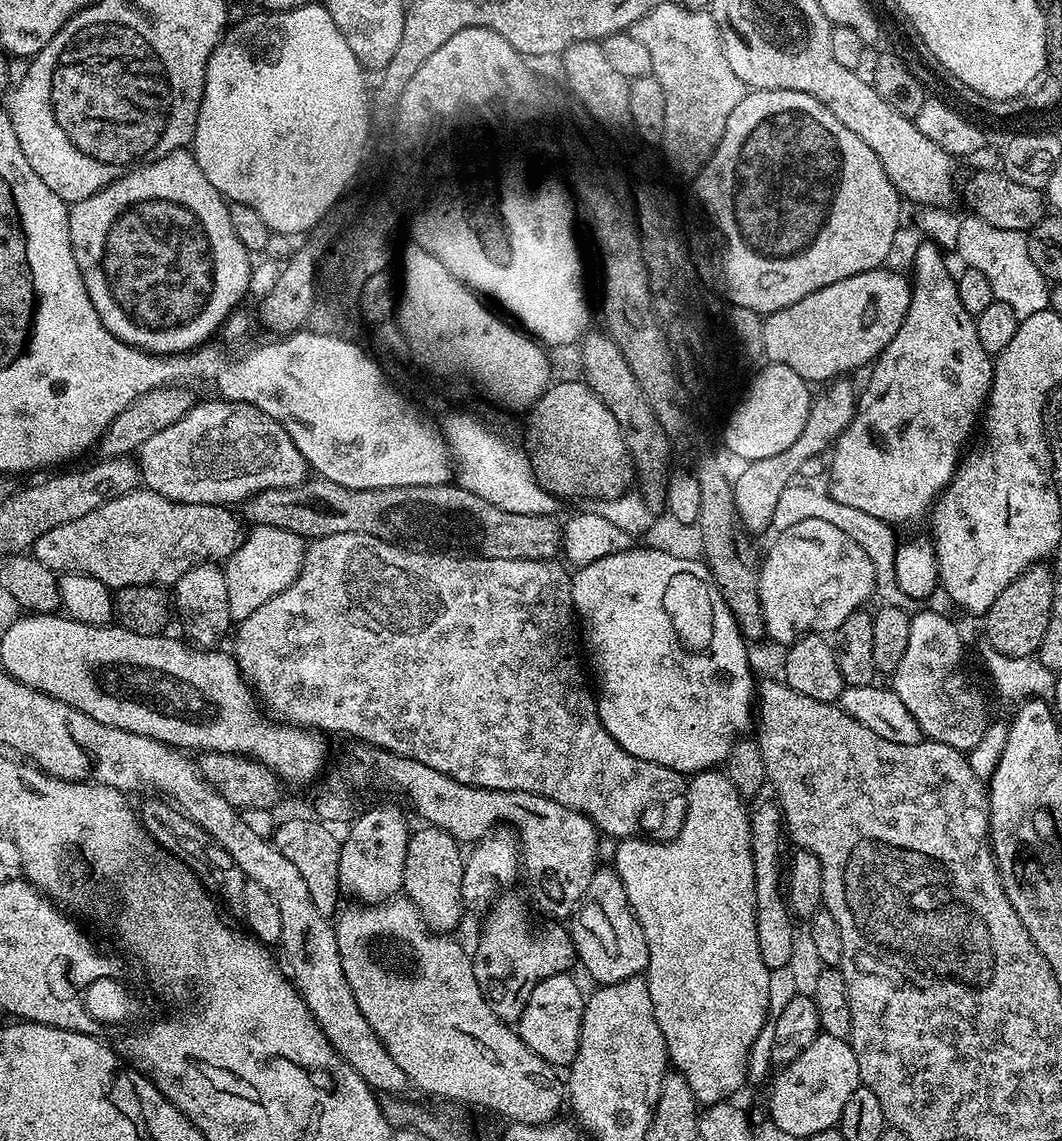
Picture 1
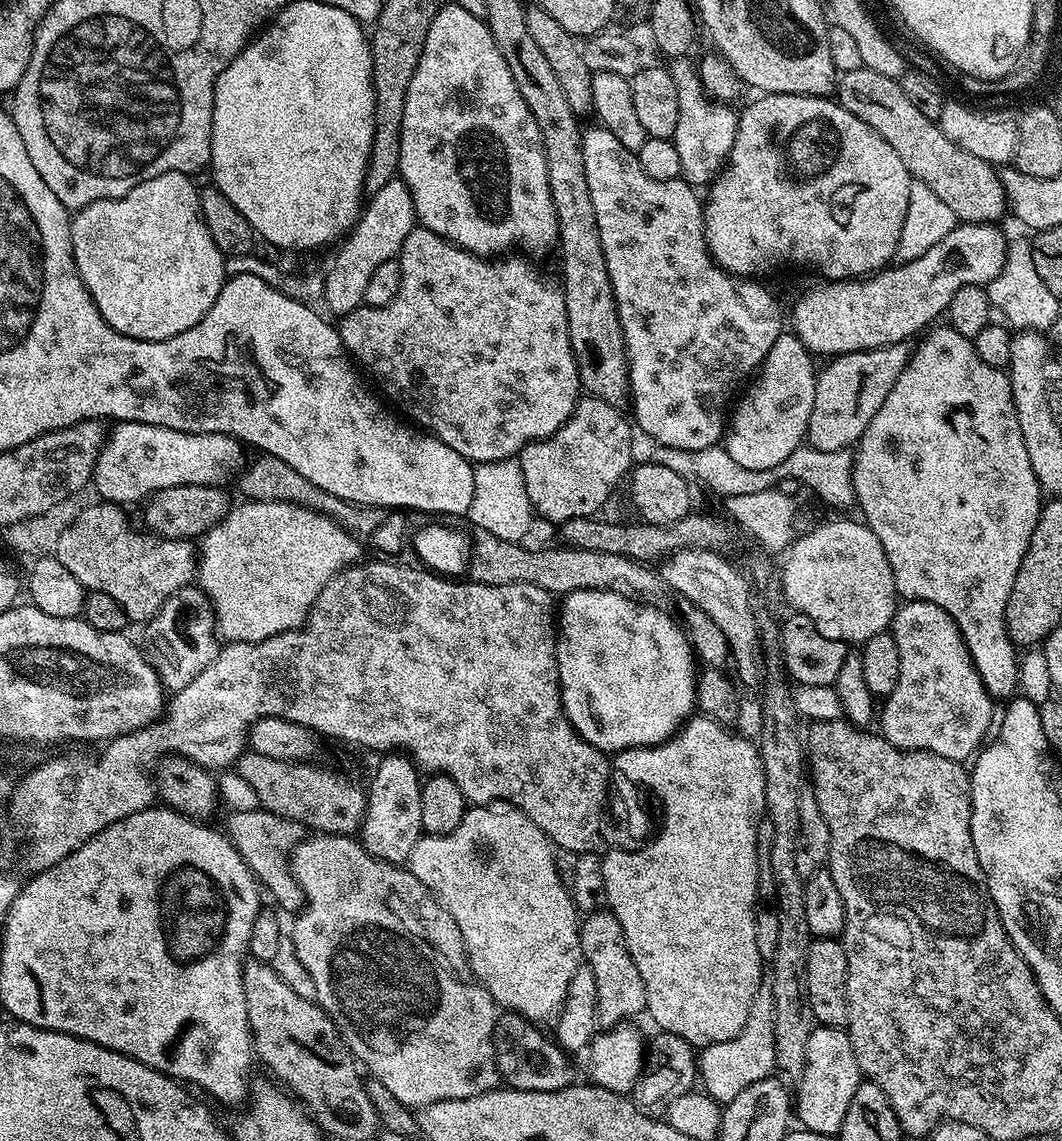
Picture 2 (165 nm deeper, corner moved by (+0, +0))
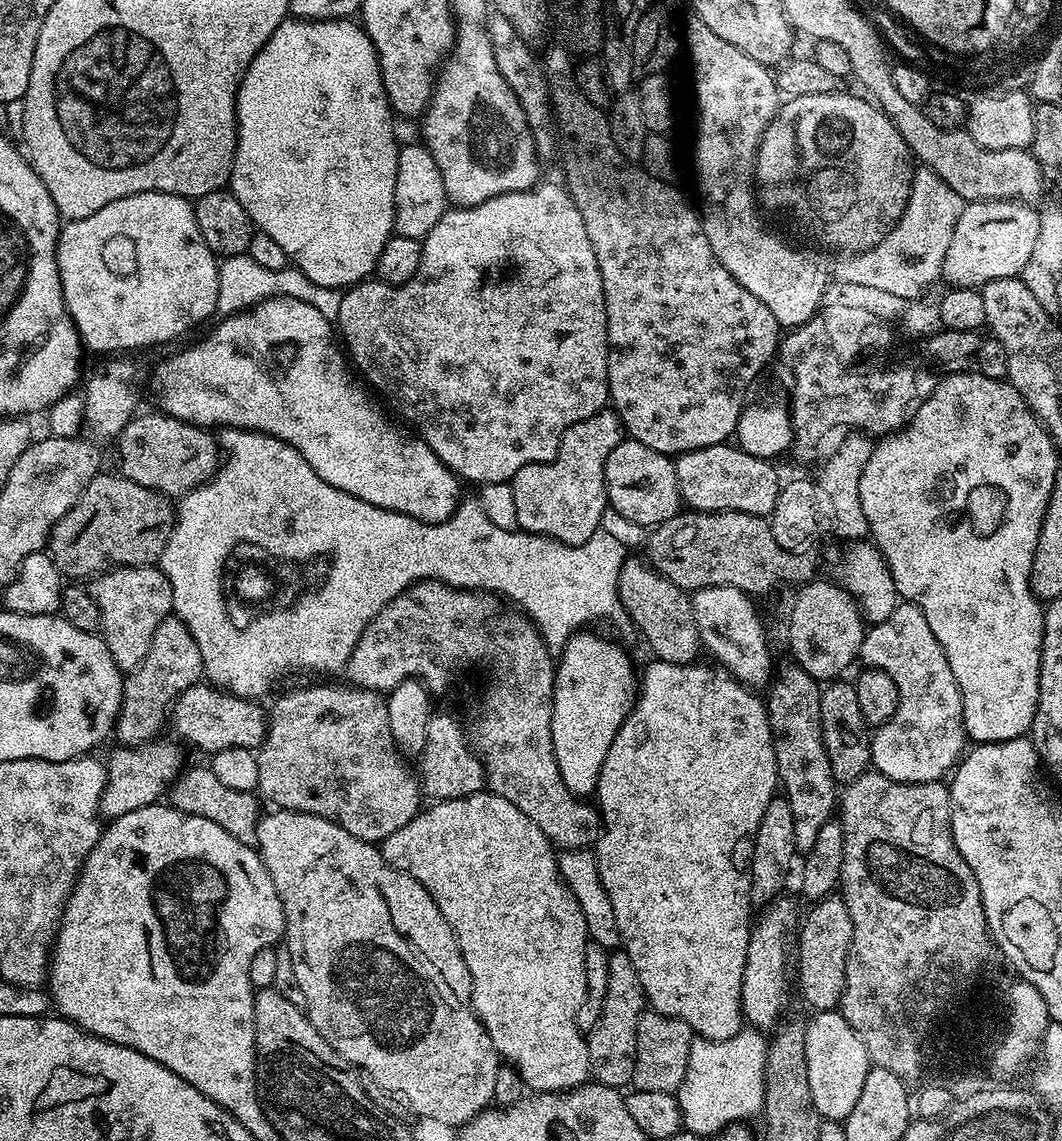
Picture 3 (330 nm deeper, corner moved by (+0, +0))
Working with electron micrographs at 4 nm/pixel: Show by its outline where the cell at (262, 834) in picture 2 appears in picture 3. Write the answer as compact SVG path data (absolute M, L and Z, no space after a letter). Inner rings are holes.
M185 767L177 780L172 783L171 788L168 789L166 800L171 807L176 808L179 812L210 818L210 822L222 826L222 830L226 830L226 834L231 834L234 838L238 838L238 842L250 845L255 845L256 843L256 827L262 815L261 801L258 799L257 793L243 792L242 790L234 790L230 786L225 786L213 774L211 767Z

